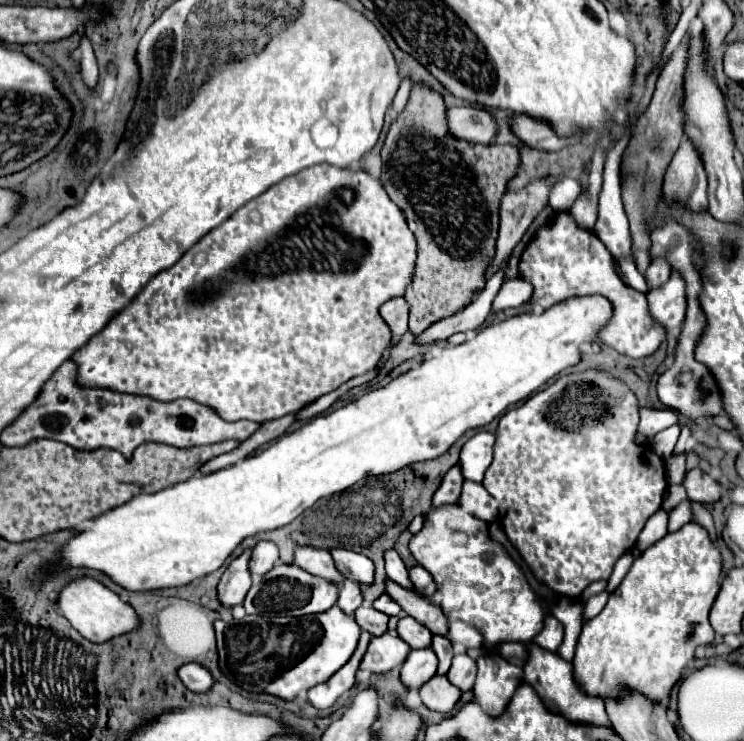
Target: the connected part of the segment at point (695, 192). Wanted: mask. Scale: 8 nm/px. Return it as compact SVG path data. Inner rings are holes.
M681 140L665 178L663 192L667 200L683 200L691 210L707 208L707 174L689 140Z

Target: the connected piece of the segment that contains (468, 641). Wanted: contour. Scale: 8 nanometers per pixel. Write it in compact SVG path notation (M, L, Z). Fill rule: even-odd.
M459 620L449 622L449 638L451 638L451 642L455 642L461 648L467 648L467 650L479 648L483 644L483 636L475 628L471 628L471 626L467 626Z

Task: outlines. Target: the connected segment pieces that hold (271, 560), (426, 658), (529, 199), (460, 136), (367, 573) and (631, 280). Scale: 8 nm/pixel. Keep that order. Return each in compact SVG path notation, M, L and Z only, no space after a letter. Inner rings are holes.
M259 540L257 546L253 548L253 556L251 556L251 572L253 574L265 574L269 572L269 568L273 568L273 564L279 560L279 548L275 542L271 540Z
M421 648L411 650L403 668L401 668L401 680L407 688L419 688L429 680L429 676L437 674L437 656L433 648Z
M543 178L543 180L533 180L525 188L517 190L517 192L507 192L503 196L501 206L499 206L499 238L497 238L497 244L495 244L495 256L491 258L491 264L485 272L485 280L489 280L493 274L497 274L501 264L509 260L513 248L523 240L523 236L525 236L527 228L531 226L531 222L547 206L547 198L549 198L551 188L553 188L553 178Z
M471 106L447 110L447 130L457 140L471 144L489 144L495 138L495 122L485 110Z
M331 548L331 556L335 560L335 568L347 576L349 580L355 580L359 584L371 584L373 582L373 562L357 552L351 552L347 548Z
M615 260L615 262L617 262L617 272L619 272L621 280L623 280L627 286L631 286L631 288L647 294L649 288L647 288L647 284L645 284L645 278L643 278L641 272L637 270L637 266L635 266L631 260Z

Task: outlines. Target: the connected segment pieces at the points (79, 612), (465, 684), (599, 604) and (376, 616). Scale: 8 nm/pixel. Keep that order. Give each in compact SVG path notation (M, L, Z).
M79 576L75 580L71 580L61 592L59 598L55 602L55 606L59 608L59 612L69 620L69 624L87 640L91 642L105 642L111 640L113 636L131 632L139 620L135 610L131 608L131 604L123 602L113 590L109 590L105 584L101 584L99 580L91 578L91 576Z
M459 652L453 656L453 664L447 672L449 682L453 682L457 688L471 690L475 684L475 674L477 674L477 664L473 662L471 656L467 656L465 652Z
M603 590L601 594L589 598L589 600L585 602L585 620L597 616L597 614L603 610L603 606L607 604L607 600L609 600L609 592L605 592L605 590Z
M359 606L359 608L355 610L355 620L357 620L357 624L359 624L363 630L371 632L373 636L381 636L381 634L387 632L389 616L377 612L377 610L371 608L371 606Z

